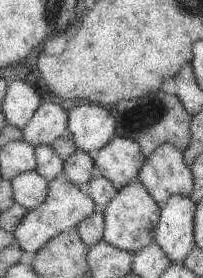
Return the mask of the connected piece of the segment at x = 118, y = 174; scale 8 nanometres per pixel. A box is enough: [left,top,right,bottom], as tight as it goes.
[90,136,145,189]

